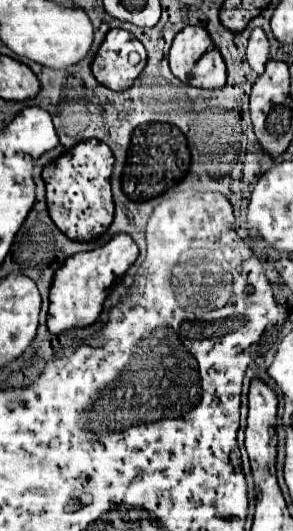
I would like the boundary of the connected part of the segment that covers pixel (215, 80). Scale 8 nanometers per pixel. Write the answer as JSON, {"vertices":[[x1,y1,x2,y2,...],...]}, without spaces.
{"vertices":[[186,26,182,32,176,34,170,48,170,70,184,84,196,86,202,90,220,90,226,84,224,60,202,26]]}

